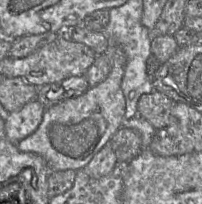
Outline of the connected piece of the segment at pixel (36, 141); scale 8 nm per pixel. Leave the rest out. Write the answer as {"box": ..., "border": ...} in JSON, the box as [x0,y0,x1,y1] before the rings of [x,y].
{"box":[17,41,126,171],"border":[[[109,41],[109,48],[103,54],[110,59],[110,73],[96,86],[89,87],[82,95],[65,99],[45,109],[43,119],[37,130],[17,143],[22,152],[32,152],[42,156],[50,171],[83,169],[91,159],[108,143],[116,131],[122,127],[125,116],[125,97],[121,89],[126,57],[117,45]]]}

